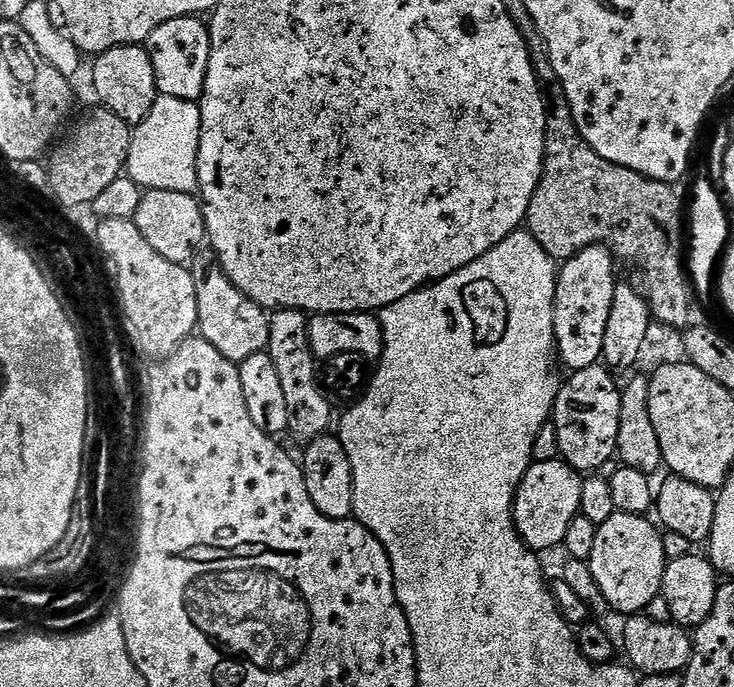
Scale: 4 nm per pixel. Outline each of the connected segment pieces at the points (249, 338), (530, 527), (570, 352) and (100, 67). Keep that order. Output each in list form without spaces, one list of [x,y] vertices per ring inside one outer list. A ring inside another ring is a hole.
[[[212,266],[196,282],[198,298],[198,332],[203,340],[210,342],[222,358],[230,358],[237,366],[250,354],[265,351],[270,338],[269,313],[255,304],[249,296],[242,294],[234,282],[218,266]]]
[[[562,458],[554,462],[533,462],[528,466],[528,472],[522,478],[516,490],[516,502],[512,505],[512,519],[516,521],[516,529],[521,540],[537,554],[545,554],[551,548],[559,549],[566,538],[566,530],[570,530],[570,522],[580,515],[582,502],[582,476],[571,468]]]
[[[603,244],[590,246],[559,265],[554,298],[554,334],[559,363],[563,367],[565,364],[569,373],[586,370],[586,366],[601,363],[602,342],[606,338],[606,326],[610,323],[610,306],[614,306],[614,290],[618,283],[615,266],[617,267],[612,252]]]
[[[139,44],[118,46],[114,50],[99,53],[95,60],[96,65],[92,68],[92,88],[100,99],[99,103],[128,125],[135,126],[143,122],[150,114],[158,95],[154,66],[150,62],[147,47]]]

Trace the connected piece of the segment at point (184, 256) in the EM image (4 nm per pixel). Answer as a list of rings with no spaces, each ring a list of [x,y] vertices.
[[[147,189],[141,195],[133,220],[141,231],[142,238],[149,242],[162,258],[175,264],[190,263],[207,237],[203,205],[193,193]]]

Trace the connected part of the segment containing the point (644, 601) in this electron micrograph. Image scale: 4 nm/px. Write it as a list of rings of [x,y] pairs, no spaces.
[[[617,511],[597,527],[594,550],[586,563],[611,611],[640,614],[652,599],[661,595],[660,587],[664,581],[666,563],[662,550],[662,532],[650,521],[648,516]]]

